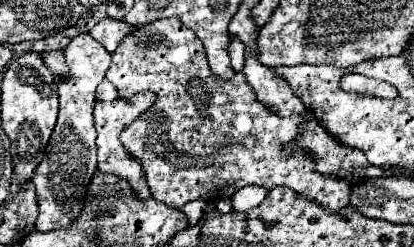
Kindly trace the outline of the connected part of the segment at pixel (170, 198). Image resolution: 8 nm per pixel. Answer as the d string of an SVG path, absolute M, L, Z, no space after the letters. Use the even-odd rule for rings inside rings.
M160 19L140 29L134 29L112 55L112 65L106 73L106 79L118 87L120 99L132 97L134 93L146 89L158 93L158 101L154 103L154 107L146 111L140 121L128 125L120 137L122 145L126 145L126 149L140 159L154 199L170 207L182 207L188 201L200 197L232 197L238 189L246 185L258 185L268 191L280 185L290 187L292 191L300 193L310 201L316 201L320 207L326 207L332 213L340 213L348 205L350 185L346 185L342 177L328 177L318 173L308 149L290 149L292 143L302 135L302 125L306 125L308 119L304 115L292 115L288 119L282 119L270 113L256 99L256 93L254 89L250 89L244 73L236 73L230 81L218 81L214 73L210 73L202 41L192 29L182 25L180 19Z

